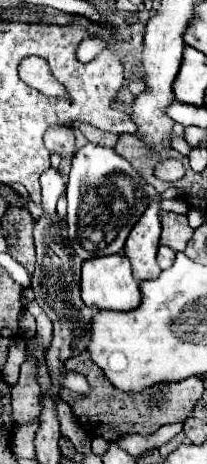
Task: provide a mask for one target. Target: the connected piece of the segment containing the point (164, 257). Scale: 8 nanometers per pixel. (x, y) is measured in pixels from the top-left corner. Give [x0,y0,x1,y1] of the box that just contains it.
[158,245,176,269]

